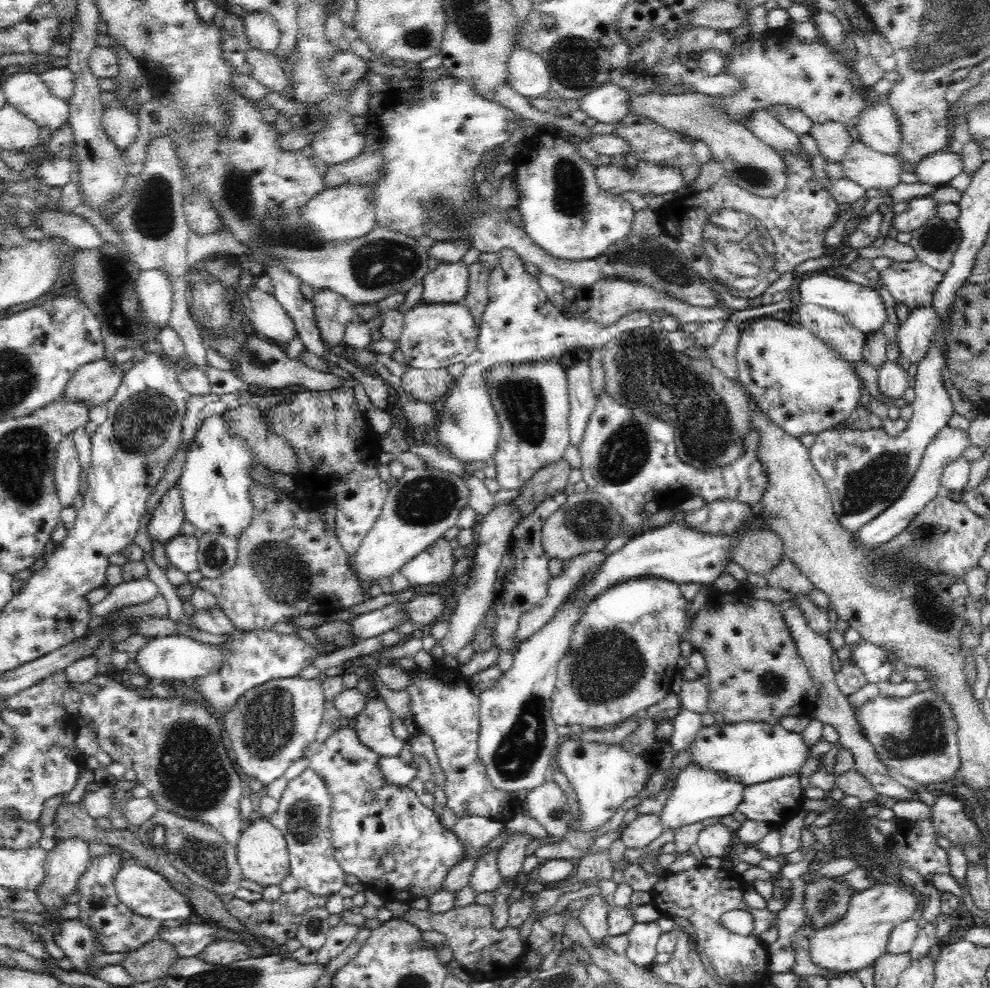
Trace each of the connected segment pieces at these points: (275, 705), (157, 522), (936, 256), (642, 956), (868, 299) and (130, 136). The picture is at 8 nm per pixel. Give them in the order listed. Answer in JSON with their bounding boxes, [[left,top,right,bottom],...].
[[222,677,326,786],[147,485,185,546],[909,217,960,271],[625,921,662,967],[796,272,887,334],[101,106,139,151]]

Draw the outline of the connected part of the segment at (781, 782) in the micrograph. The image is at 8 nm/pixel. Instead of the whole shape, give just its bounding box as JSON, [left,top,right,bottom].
[738,775,804,826]

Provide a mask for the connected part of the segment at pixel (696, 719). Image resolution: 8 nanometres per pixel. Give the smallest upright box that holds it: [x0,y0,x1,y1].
[668,709,705,755]

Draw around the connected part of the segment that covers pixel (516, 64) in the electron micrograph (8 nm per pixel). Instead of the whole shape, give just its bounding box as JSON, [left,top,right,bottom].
[508,46,551,98]

